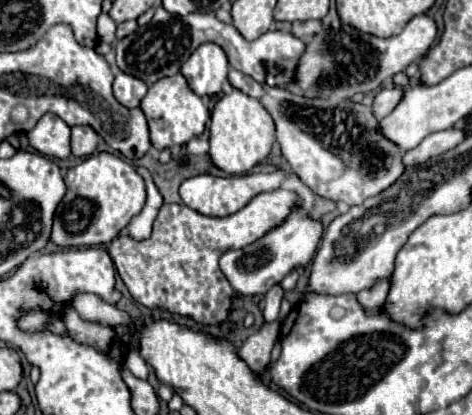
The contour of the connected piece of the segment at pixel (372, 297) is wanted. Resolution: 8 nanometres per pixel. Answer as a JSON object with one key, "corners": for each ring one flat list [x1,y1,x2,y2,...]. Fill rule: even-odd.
{"corners":[[383,280,383,282,377,282,373,288,367,288,367,290,359,292,357,300,365,310,379,312,385,298,387,298,387,292,389,292,389,280]]}

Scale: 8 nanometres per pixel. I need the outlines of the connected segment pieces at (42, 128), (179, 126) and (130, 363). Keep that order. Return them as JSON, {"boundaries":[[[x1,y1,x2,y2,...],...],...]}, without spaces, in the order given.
{"boundaries":[[[45,114,33,130,27,132,29,144,51,158,69,158,71,156,71,128,55,114]],[[175,74,169,78,157,80,153,86,149,86,149,92,141,100,141,110,149,124,151,144,157,150,171,148,171,146,185,146,189,140,203,134,205,124,209,120,209,110,205,108,201,98,191,92,183,74]],[[129,352,127,354,127,358,125,358,125,364,127,364,127,368,131,370,131,374,133,376,137,376,137,378,141,378,141,380,147,380,147,374,149,374,149,366,145,364,145,360,137,354,137,352]]]}

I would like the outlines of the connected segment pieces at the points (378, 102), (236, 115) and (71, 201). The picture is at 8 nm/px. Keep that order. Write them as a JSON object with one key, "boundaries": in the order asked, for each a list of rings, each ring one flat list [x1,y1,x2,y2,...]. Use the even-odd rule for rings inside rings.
{"boundaries":[[[393,86,393,88,381,88,373,100,373,112,375,118,381,120,383,116,387,116,401,100,403,96,403,88,401,86]],[[233,90,231,94,223,94,211,112,209,126,209,156,213,164,227,174,245,174,253,166,257,166,263,158,269,156,271,146,275,142,275,124,271,114,259,104,259,100]],[[101,152,85,158,65,176,67,194,59,202,51,242,67,248,99,246,115,240,129,220,141,212,145,204,145,182,135,172,135,166,115,154]]]}

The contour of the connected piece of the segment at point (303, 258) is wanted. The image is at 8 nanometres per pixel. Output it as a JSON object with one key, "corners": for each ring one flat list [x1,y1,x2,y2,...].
{"corners":[[295,208,281,226,259,238,255,244,249,244,247,248,241,250,227,250,219,260,219,268,237,294,241,296,265,294,271,286,279,284,295,266,307,266,311,262,319,246,321,234,323,234,321,222,303,216,301,208]]}

